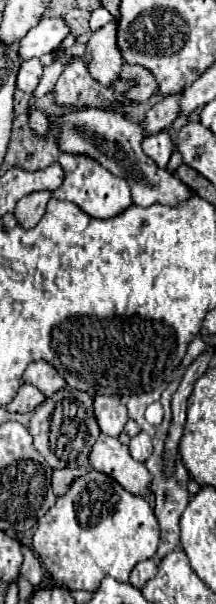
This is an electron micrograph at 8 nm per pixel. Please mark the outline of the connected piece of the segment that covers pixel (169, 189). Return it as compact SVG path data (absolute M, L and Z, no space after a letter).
M82 109L82 111L70 111L64 115L64 119L58 121L58 147L60 151L68 153L84 153L100 161L110 173L116 177L122 177L128 181L132 191L132 201L142 207L150 207L154 203L162 205L176 205L192 195L192 191L176 179L168 171L160 171L150 157L142 153L142 139L144 129L136 121L126 121L118 113L100 111L100 109Z

